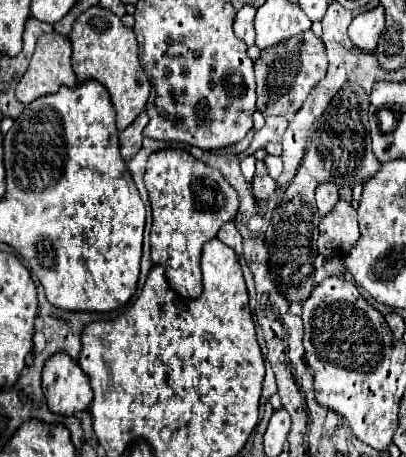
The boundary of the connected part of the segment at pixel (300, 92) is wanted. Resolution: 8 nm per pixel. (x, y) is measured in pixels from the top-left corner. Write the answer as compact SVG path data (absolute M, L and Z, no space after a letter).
M305 31L301 35L295 35L293 39L287 39L285 43L279 43L277 47L271 47L269 51L261 51L261 57L255 61L255 81L257 81L257 109L267 115L293 115L301 109L311 89L325 77L327 73L327 57L325 57L325 45L319 37L315 37L311 31Z

